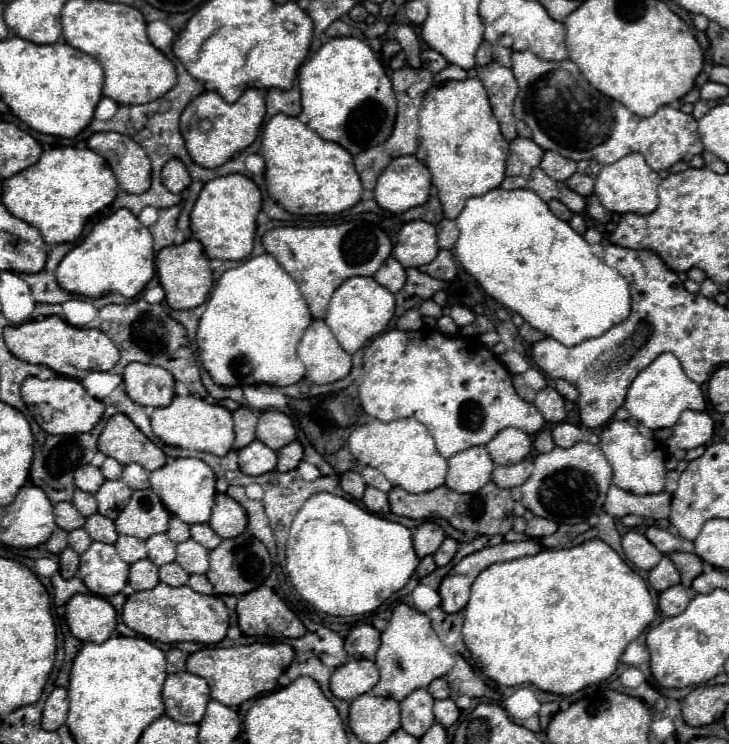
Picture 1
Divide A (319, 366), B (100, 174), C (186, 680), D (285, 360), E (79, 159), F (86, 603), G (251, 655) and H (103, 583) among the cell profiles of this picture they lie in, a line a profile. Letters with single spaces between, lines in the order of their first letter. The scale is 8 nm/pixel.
A
B E
C
D
F
G
H

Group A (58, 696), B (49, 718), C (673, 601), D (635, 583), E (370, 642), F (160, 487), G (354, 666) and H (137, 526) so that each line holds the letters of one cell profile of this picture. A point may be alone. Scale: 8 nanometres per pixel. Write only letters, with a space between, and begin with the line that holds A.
A B
C
D
E
F
G
H

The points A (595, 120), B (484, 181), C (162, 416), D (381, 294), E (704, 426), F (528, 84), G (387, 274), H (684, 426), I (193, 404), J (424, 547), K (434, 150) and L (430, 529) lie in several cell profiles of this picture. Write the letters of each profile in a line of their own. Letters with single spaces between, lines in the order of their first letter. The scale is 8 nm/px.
A F
B K
C I
D
E H
G
J L

